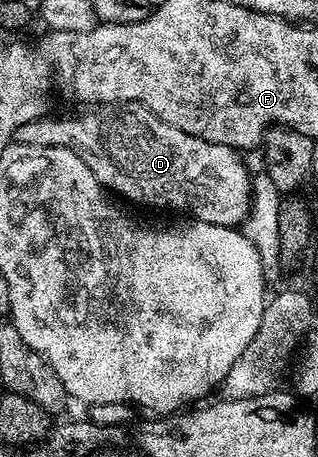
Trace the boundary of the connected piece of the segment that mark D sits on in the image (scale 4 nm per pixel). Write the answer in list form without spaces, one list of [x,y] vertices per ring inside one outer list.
[[[137,103],[103,104],[85,111],[74,120],[26,120],[16,129],[16,143],[70,148],[83,158],[83,162],[87,162],[91,174],[95,174],[102,188],[118,197],[126,196],[137,204],[146,204],[149,208],[174,208],[177,212],[186,212],[186,217],[215,226],[237,228],[244,225],[249,215],[251,172],[245,169],[241,161],[242,153],[238,149],[228,148],[225,144],[212,144],[184,133]]]

